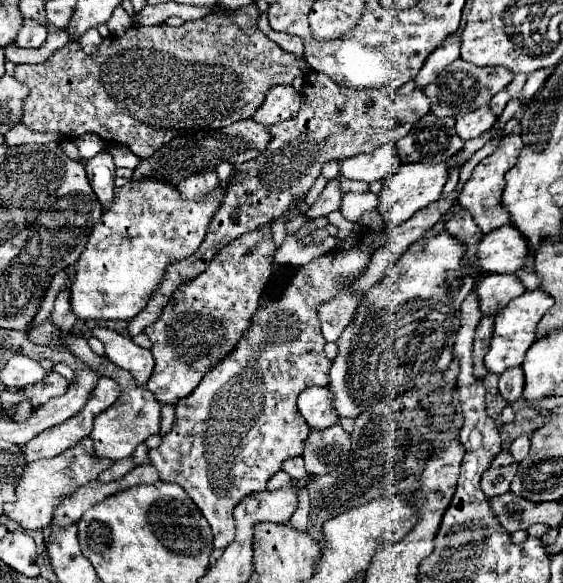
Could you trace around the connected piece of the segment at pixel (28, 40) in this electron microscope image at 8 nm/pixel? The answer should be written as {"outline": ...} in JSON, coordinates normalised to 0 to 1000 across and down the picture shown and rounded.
{"outline":[[[46,31],[32,62],[28,62],[28,79],[36,82],[67,82],[78,75],[85,62],[85,45],[60,34],[60,31]]]}

